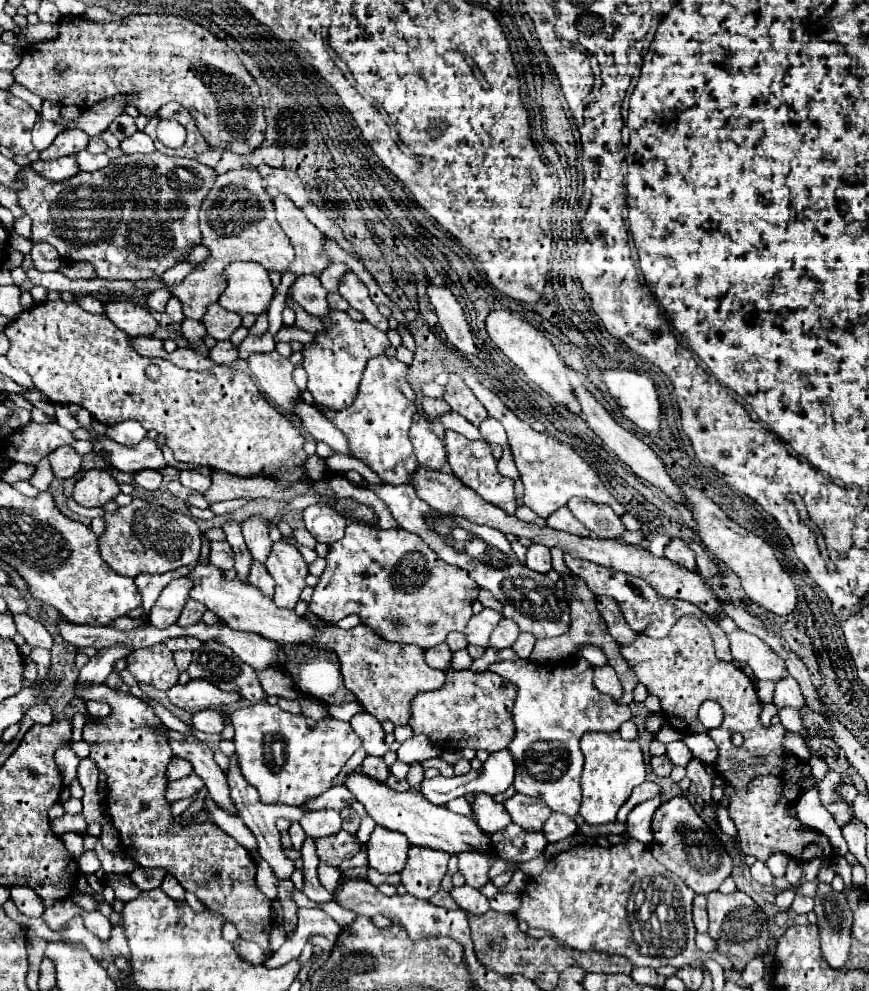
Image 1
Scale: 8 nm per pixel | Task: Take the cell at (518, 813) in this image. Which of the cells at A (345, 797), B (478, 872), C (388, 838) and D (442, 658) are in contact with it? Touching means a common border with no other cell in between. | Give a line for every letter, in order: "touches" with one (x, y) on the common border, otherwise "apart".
A: apart
B: apart
C: apart
D: apart

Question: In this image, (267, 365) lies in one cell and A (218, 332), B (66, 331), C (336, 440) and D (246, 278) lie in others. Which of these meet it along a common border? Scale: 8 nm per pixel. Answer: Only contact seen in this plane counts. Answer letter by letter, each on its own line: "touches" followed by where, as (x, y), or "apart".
A: apart
B: touches (257, 386)
C: touches (294, 406)
D: apart

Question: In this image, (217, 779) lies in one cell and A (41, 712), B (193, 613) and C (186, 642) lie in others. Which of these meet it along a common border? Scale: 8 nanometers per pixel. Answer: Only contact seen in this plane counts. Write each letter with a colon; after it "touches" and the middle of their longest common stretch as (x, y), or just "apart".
A: apart
B: apart
C: apart

